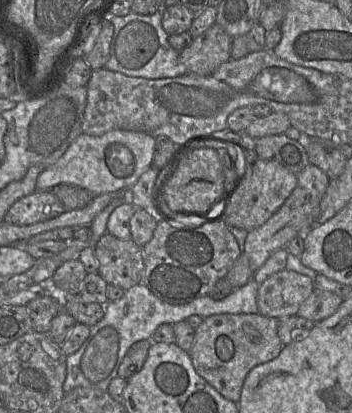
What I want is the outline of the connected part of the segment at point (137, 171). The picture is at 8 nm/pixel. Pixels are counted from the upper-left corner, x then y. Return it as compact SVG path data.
M112 130L99 136L80 134L54 164L38 176L36 191L50 191L59 184L71 184L99 196L129 190L151 165L155 137L139 131Z

